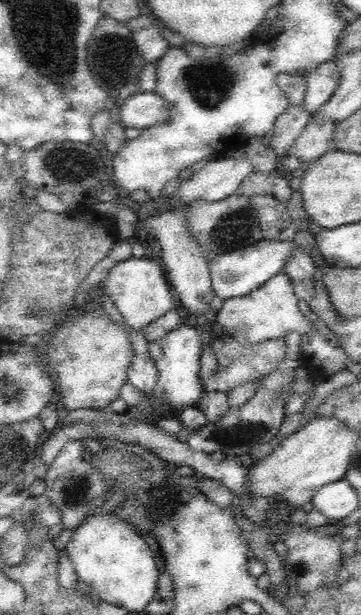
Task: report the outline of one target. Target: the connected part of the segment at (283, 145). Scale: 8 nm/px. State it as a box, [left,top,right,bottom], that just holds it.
[268,105,313,158]

